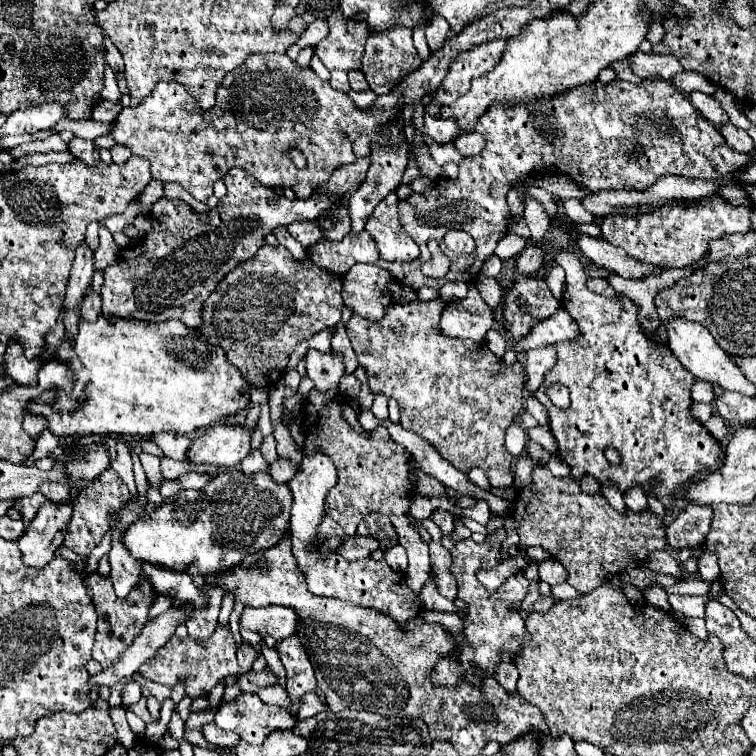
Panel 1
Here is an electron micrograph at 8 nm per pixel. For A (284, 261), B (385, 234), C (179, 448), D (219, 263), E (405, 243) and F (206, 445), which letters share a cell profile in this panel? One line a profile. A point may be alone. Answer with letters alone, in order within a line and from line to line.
A
B E
C
D
F

